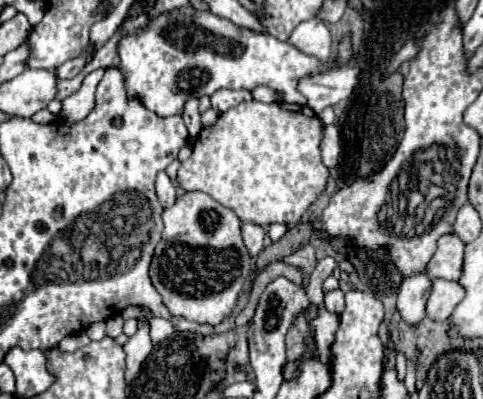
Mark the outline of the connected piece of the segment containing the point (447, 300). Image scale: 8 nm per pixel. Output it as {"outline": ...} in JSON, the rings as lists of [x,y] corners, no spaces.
{"outline":[[[432,280],[432,290],[430,290],[428,304],[426,304],[426,314],[432,320],[446,320],[452,314],[452,310],[462,302],[462,296],[466,296],[466,292],[462,292],[460,282]]]}

